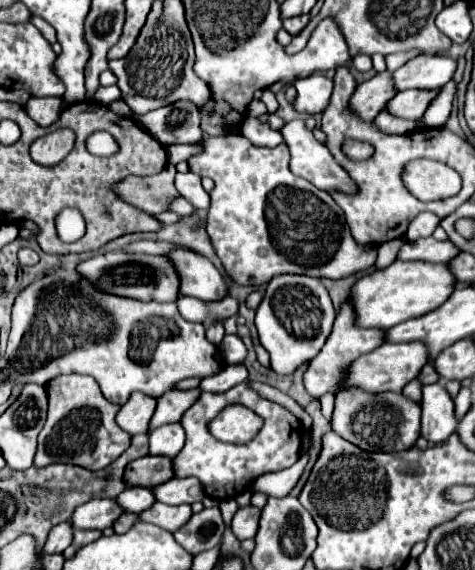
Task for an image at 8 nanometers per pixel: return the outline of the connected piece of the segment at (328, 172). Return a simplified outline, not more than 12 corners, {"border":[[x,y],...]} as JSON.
{"border":[[304,120],[282,130],[290,170],[320,190],[356,192],[356,184]]}

